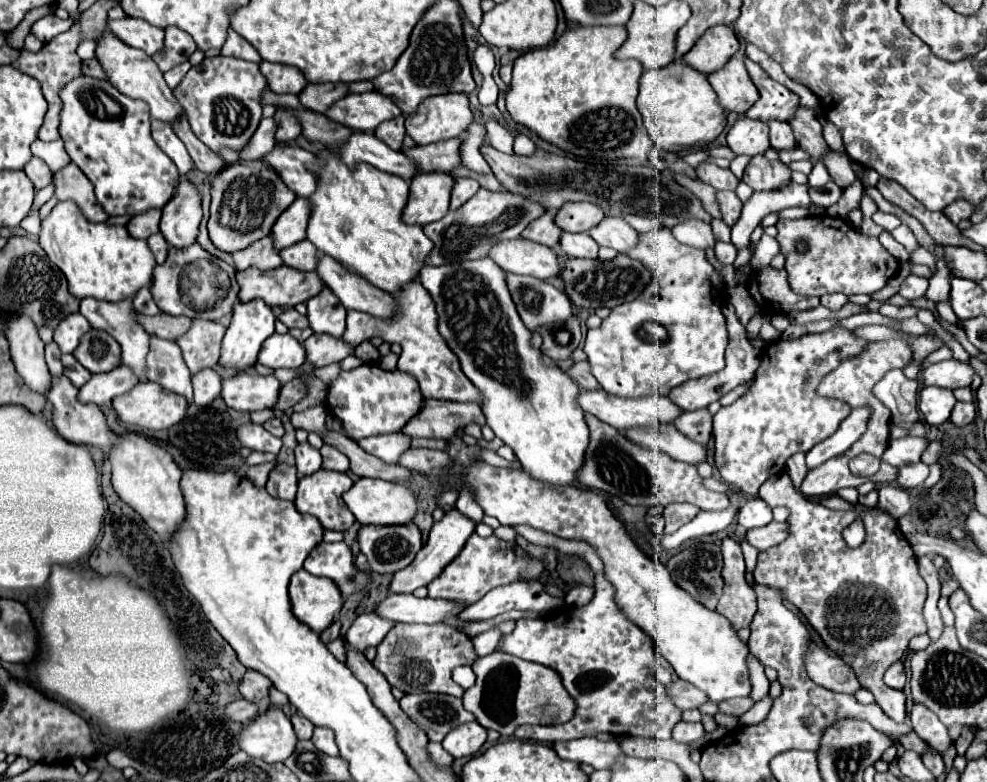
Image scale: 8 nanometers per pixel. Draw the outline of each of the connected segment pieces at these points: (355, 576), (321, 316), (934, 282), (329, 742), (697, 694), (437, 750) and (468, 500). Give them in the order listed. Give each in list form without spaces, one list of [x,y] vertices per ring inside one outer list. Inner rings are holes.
[[[320,542],[306,558],[304,570],[314,576],[326,576],[336,580],[344,596],[350,596],[352,592],[364,588],[368,582],[368,576],[354,566],[352,552],[344,542]]]
[[[322,290],[318,296],[306,302],[308,306],[308,322],[316,334],[330,334],[334,338],[342,338],[346,330],[346,310],[340,306],[340,300],[332,294],[332,290]]]
[[[936,246],[936,254],[938,254],[938,262],[936,262],[936,274],[930,278],[930,288],[926,292],[928,300],[932,302],[940,302],[940,300],[948,300],[948,292],[950,292],[950,270],[946,266],[944,260],[944,250],[942,246]]]
[[[314,728],[314,736],[312,736],[314,746],[328,754],[328,756],[338,756],[338,746],[334,742],[334,732],[328,728]]]
[[[672,680],[668,686],[668,696],[670,700],[680,708],[680,710],[688,710],[688,708],[698,708],[702,702],[706,702],[708,698],[704,698],[702,690],[696,690],[692,684],[684,682],[684,680]]]
[[[428,742],[428,754],[432,754],[434,762],[438,766],[450,766],[452,764],[452,756],[442,748],[442,744],[434,744],[434,742]]]
[[[460,490],[460,498],[458,498],[458,502],[456,502],[456,508],[458,508],[464,516],[468,516],[470,520],[474,520],[476,524],[480,524],[482,518],[484,518],[482,508],[476,504],[474,496],[472,496],[468,490]]]

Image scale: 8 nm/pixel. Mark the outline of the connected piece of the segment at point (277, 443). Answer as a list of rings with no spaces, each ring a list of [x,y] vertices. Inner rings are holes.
[[[254,422],[242,424],[236,430],[236,436],[238,436],[238,442],[244,448],[250,448],[250,450],[256,450],[256,452],[278,454],[280,448],[282,448],[282,440],[280,438],[272,436],[268,430],[264,430],[260,424],[254,424]]]

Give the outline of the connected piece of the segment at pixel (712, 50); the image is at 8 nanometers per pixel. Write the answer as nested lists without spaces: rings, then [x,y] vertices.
[[[712,26],[684,56],[684,62],[700,72],[710,74],[724,66],[724,62],[728,62],[730,56],[736,54],[738,46],[740,44],[732,26]]]

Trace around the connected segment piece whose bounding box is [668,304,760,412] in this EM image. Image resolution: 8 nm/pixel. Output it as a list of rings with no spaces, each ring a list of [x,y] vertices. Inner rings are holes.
[[[726,304],[724,306],[724,318],[726,318],[726,326],[728,326],[728,334],[730,334],[730,342],[728,342],[728,348],[726,348],[726,368],[716,372],[716,374],[710,374],[710,376],[702,376],[702,378],[696,378],[696,380],[688,380],[676,388],[672,388],[668,392],[668,398],[678,406],[682,408],[684,412],[692,412],[692,410],[700,410],[700,408],[706,408],[710,402],[714,400],[720,400],[726,392],[730,392],[732,388],[740,386],[740,384],[746,384],[748,380],[754,378],[754,372],[756,368],[760,366],[760,350],[756,350],[748,338],[746,338],[746,328],[740,324],[740,320],[736,318],[734,314],[734,306],[732,304]]]

